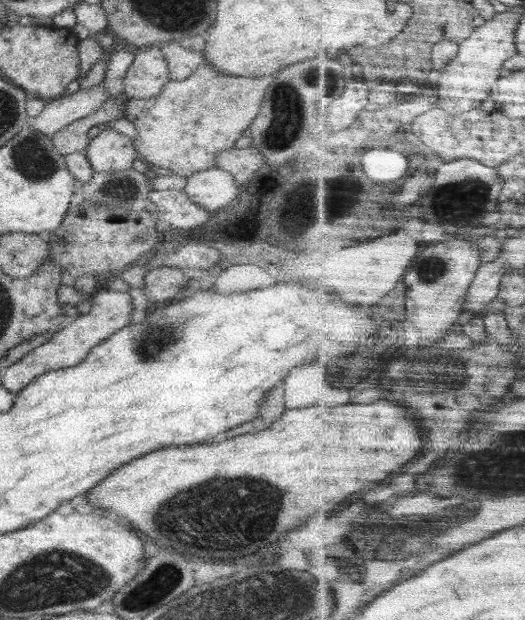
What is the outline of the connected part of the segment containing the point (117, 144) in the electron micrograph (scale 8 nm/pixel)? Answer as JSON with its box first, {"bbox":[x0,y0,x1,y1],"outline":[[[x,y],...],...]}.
{"bbox":[84,127,139,173],"outline":[[[102,127],[101,132],[90,139],[84,153],[93,171],[102,173],[124,173],[133,167],[135,159],[139,157],[129,136],[107,127]]]}

